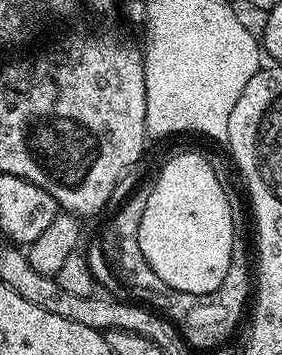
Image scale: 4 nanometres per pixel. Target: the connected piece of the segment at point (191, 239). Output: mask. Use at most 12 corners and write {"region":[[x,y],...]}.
{"region":[[200,154],[157,172],[138,248],[165,286],[223,287],[232,202]]}

